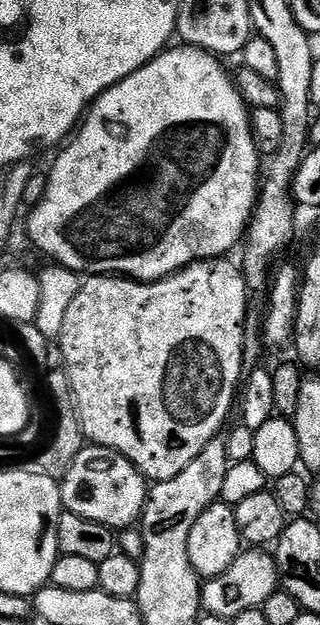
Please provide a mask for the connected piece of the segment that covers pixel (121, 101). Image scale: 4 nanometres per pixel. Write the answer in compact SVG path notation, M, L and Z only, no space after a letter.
M180 48L162 52L139 71L102 93L88 110L79 132L60 150L62 153L49 173L49 186L29 217L29 237L34 247L46 253L60 268L78 275L120 275L125 279L148 283L167 278L197 261L224 258L237 244L242 244L258 202L263 158L261 153L257 154L259 141L254 134L251 109L245 106L236 83L229 78L228 71L221 66L224 64L214 54L206 49Z

